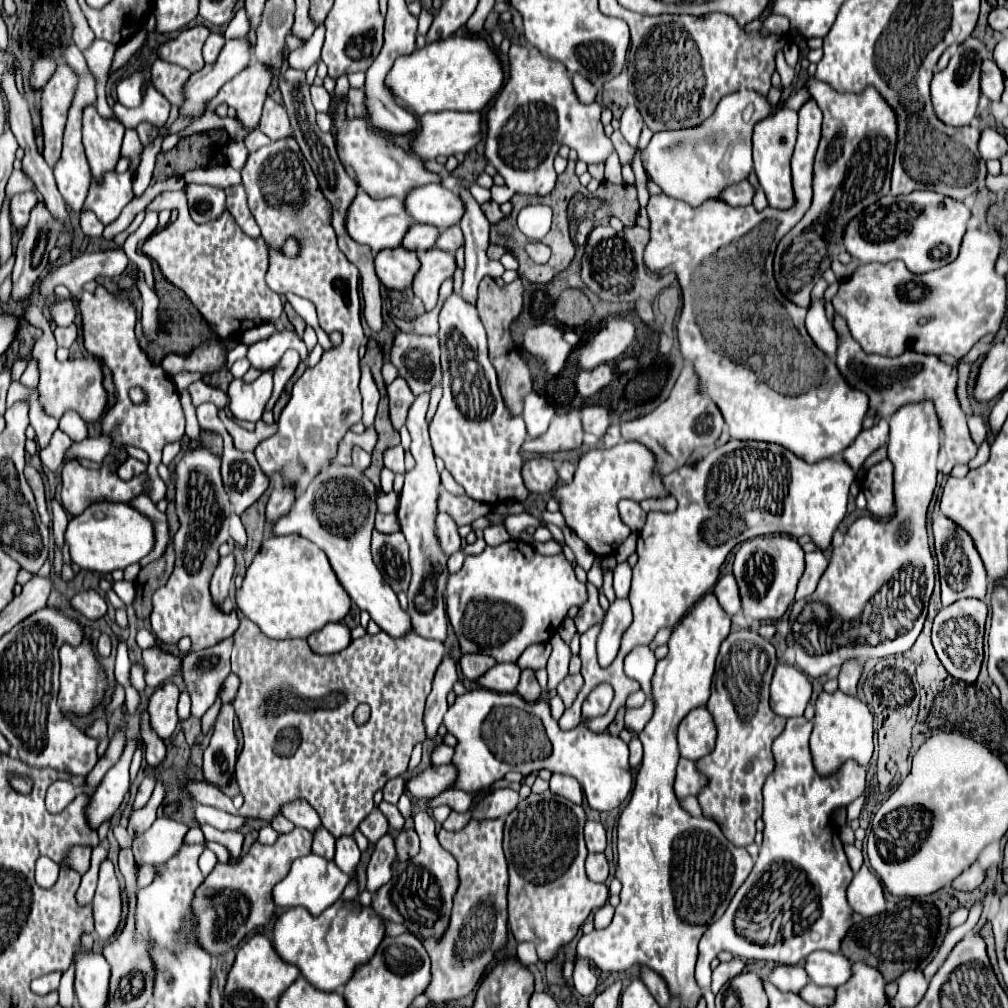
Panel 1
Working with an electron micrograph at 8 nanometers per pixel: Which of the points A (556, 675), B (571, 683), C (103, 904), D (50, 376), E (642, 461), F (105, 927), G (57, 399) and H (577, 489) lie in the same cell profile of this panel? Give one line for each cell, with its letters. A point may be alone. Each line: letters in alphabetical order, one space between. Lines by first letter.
A
B
C F
D G
E H

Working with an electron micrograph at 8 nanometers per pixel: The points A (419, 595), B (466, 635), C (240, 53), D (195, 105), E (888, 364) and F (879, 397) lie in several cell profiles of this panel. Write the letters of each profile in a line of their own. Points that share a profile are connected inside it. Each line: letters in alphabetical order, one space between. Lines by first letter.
A
B
C D
E F

